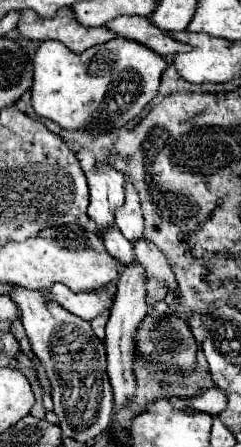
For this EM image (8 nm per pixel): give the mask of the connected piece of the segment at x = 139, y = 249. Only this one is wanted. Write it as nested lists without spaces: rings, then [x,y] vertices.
[[[145,238],[137,240],[133,244],[133,248],[135,248],[135,254],[137,254],[137,262],[143,264],[143,268],[145,268],[145,274],[159,278],[163,282],[163,286],[167,286],[167,292],[173,294],[175,298],[179,298],[181,296],[179,286],[177,286],[175,274],[171,272],[171,266],[169,266],[167,258]]]

